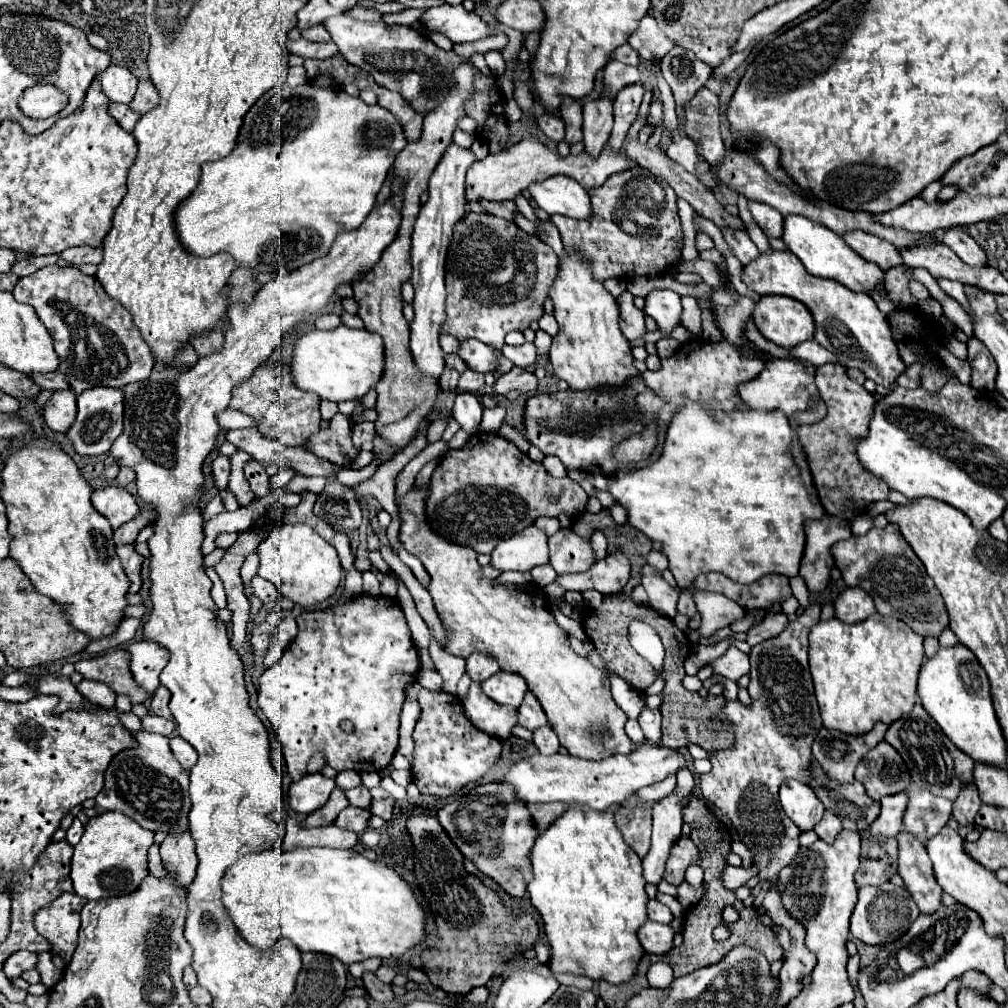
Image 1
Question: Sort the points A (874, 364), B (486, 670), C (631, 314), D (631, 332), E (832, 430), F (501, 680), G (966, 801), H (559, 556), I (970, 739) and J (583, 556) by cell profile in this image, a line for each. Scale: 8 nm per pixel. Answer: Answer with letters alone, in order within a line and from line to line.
A
B
C D
E
F
G
H J
I

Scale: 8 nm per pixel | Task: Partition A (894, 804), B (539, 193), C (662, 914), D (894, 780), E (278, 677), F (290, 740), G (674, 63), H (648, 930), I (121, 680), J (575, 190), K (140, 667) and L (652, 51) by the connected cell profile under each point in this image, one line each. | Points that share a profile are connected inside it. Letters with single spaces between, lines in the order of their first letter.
A
B J
C
D
E F
G
H
I
K
L

